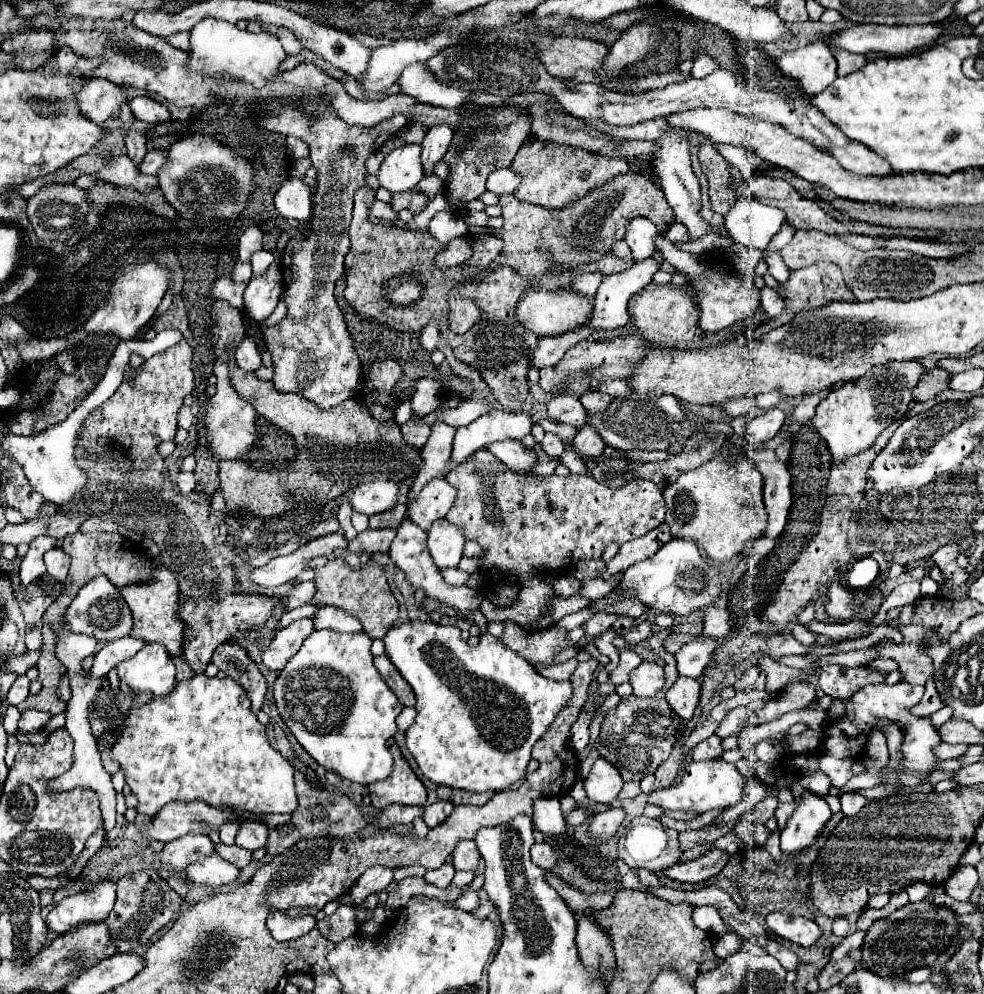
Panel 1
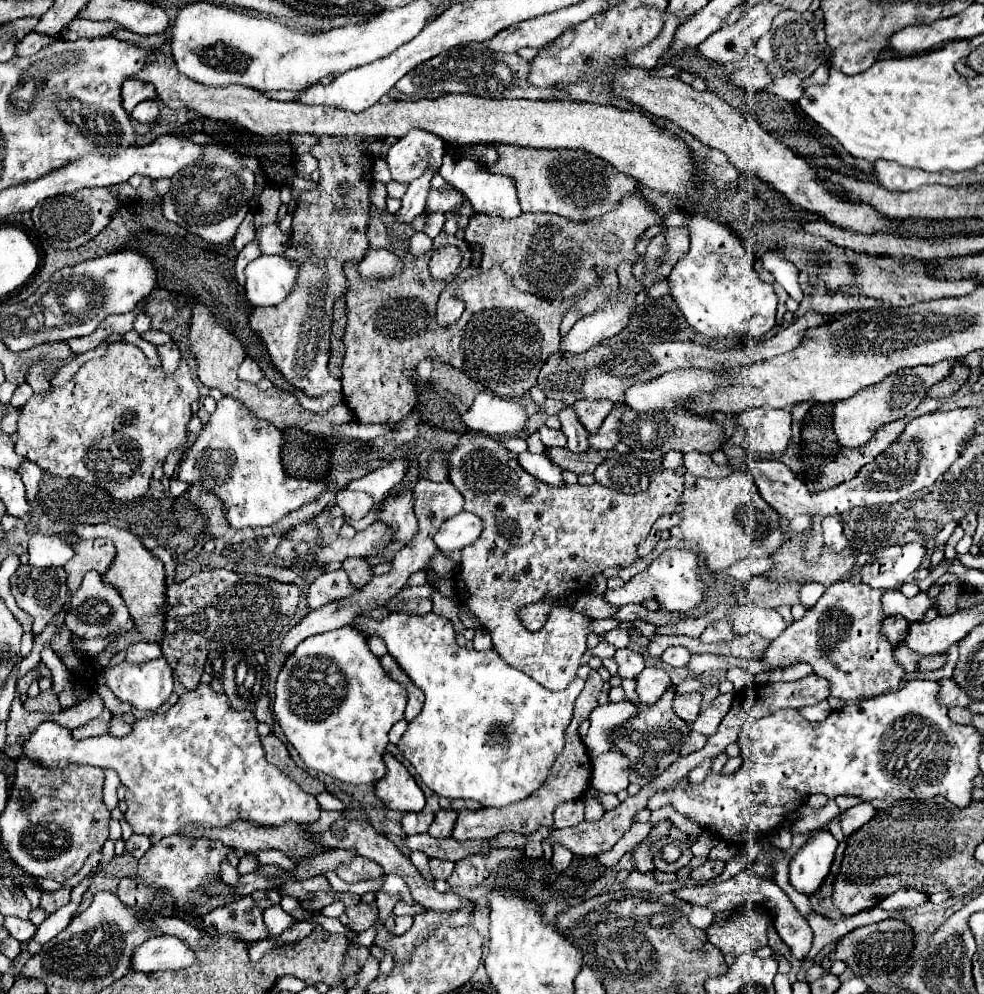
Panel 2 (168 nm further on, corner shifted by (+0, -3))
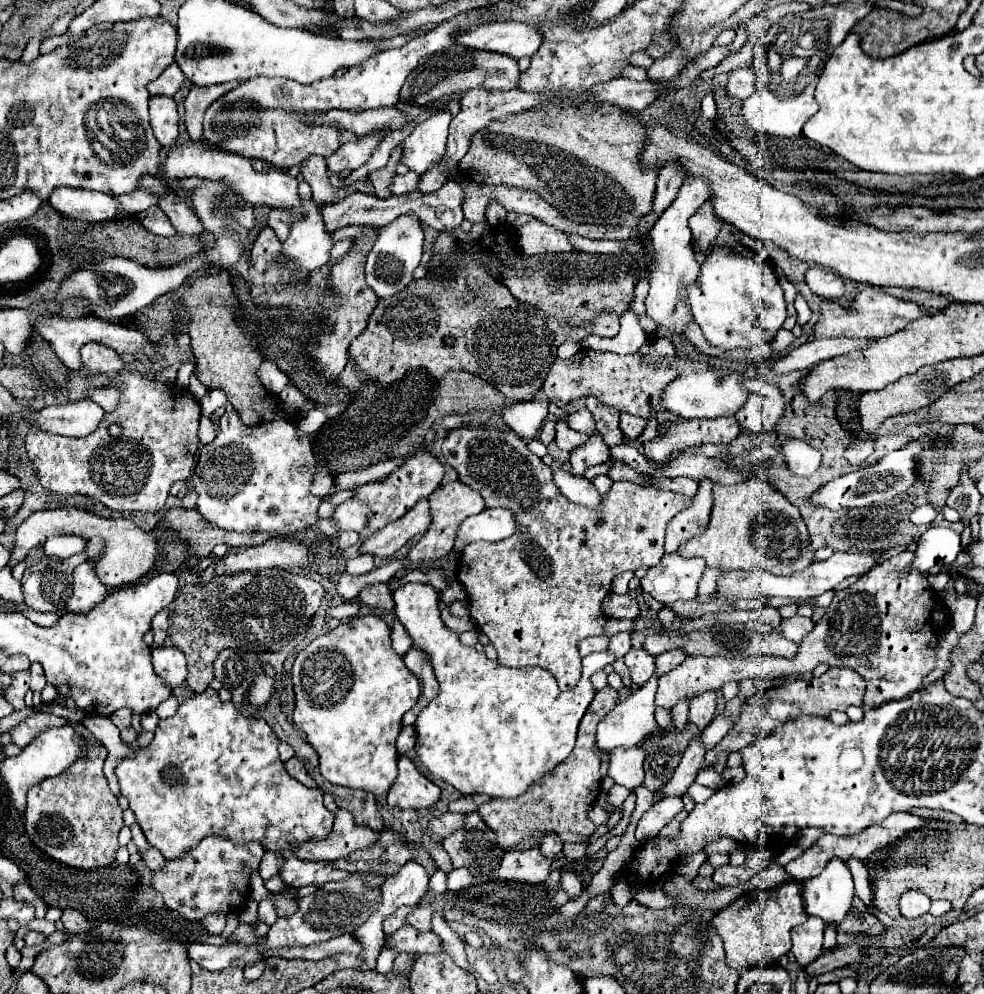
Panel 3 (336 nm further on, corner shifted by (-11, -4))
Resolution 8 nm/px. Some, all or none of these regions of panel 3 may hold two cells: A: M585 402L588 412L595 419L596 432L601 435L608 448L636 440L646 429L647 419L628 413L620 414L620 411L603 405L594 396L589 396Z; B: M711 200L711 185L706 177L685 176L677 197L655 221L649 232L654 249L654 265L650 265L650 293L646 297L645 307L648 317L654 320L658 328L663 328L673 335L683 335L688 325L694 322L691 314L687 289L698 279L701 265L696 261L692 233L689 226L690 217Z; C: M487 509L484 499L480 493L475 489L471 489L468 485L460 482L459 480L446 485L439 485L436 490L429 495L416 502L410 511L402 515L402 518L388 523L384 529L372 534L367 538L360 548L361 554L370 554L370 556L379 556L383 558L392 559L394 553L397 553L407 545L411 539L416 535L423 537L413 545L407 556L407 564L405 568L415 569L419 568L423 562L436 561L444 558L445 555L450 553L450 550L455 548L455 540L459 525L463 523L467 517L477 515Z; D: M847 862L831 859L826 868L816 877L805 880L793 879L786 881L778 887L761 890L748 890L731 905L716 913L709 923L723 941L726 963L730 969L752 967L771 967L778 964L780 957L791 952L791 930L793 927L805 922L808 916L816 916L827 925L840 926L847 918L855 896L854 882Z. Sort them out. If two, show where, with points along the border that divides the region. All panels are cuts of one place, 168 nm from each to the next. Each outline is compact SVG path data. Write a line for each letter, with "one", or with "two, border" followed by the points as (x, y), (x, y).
A: two, border (620, 414), (618, 424), (622, 435), (628, 440)
B: one
C: two, border (429, 497), (428, 504), (431, 520), (423, 535)
D: two, border (801, 880), (802, 906), (809, 915)

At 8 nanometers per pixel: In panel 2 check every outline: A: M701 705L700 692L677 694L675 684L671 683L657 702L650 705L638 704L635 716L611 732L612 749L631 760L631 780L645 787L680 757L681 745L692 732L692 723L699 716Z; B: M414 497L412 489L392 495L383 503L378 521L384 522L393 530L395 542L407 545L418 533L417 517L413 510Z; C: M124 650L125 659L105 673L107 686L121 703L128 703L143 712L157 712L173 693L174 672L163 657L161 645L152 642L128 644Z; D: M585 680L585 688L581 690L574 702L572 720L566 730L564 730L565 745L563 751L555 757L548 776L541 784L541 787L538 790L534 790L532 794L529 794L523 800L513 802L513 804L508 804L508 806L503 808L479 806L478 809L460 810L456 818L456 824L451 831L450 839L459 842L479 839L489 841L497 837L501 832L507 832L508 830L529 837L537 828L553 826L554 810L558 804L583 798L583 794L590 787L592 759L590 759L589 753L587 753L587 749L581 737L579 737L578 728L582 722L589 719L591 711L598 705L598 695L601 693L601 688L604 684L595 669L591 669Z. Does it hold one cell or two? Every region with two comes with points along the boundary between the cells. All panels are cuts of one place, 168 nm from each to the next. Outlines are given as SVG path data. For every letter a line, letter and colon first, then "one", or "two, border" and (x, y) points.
A: two, border (677, 694), (673, 697), (671, 707), (680, 717), (691, 723)
B: one
C: two, border (162, 657), (138, 662), (124, 661)
D: one

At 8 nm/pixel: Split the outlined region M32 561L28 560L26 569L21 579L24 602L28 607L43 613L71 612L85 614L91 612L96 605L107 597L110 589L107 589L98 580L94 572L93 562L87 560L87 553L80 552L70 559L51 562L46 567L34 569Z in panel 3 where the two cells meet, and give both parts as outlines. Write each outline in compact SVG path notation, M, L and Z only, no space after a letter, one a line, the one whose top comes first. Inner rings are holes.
M86 552L40 569L34 569L32 561L28 560L21 579L23 603L43 613L65 612L73 592L74 568L86 561Z
M87 560L74 568L73 592L67 602L66 611L77 614L89 613L109 593L110 589L98 580L93 562Z

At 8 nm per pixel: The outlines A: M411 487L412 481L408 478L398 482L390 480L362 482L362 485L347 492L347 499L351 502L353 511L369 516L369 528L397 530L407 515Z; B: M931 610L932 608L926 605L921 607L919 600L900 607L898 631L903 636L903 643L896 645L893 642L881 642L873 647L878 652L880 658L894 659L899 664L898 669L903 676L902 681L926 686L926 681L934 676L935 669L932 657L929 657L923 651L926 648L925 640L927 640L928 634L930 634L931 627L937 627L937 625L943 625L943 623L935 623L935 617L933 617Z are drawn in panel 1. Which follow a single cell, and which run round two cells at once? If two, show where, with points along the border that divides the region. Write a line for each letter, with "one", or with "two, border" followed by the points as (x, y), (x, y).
A: two, border (398, 482), (394, 505), (381, 512), (374, 512), (369, 516)
B: one

